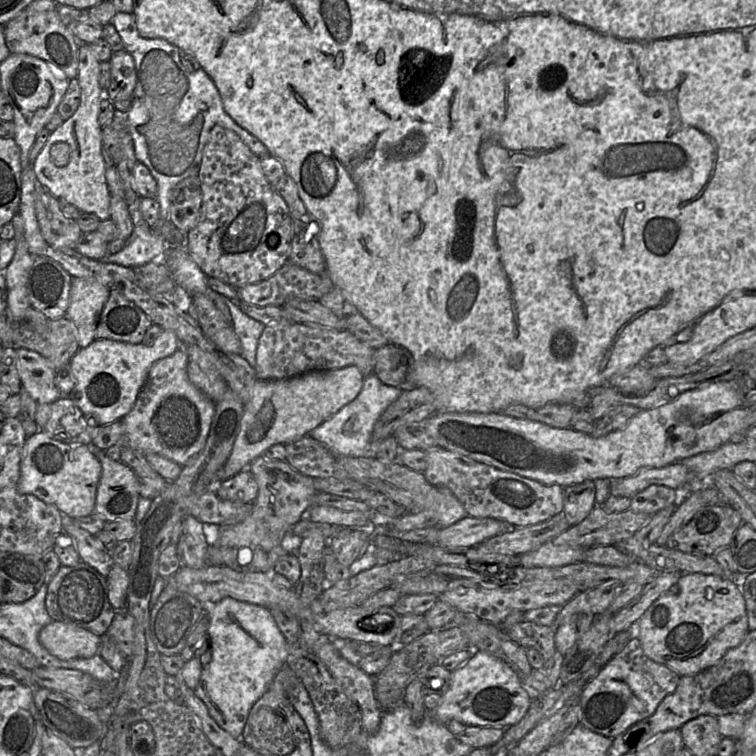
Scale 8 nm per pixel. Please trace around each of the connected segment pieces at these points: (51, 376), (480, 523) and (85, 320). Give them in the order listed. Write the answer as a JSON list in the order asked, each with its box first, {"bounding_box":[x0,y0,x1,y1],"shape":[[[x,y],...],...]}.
[{"bounding_box":[15,348,63,404],"shape":[[[17,348],[15,351],[22,387],[37,404],[52,404],[63,397],[55,385],[56,370],[46,358],[24,348]]]},{"bounding_box":[436,515,508,547],"shape":[[[466,515],[454,524],[440,529],[436,545],[445,547],[471,547],[487,538],[508,531],[504,521]]]},{"bounding_box":[65,278,110,348],"shape":[[[72,278],[70,303],[65,317],[71,320],[76,328],[76,339],[80,348],[85,348],[95,340],[95,330],[99,316],[109,297],[110,289],[92,279]]]}]

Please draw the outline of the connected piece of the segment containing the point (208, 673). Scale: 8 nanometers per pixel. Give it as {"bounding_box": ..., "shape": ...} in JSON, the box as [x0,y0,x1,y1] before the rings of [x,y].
{"bounding_box":[193,597,287,739],"shape":[[[225,597],[217,603],[205,605],[204,609],[209,616],[207,633],[211,640],[212,657],[210,663],[202,669],[193,691],[206,705],[215,722],[232,737],[241,739],[252,706],[269,689],[279,670],[287,664],[287,641],[268,608]]]}

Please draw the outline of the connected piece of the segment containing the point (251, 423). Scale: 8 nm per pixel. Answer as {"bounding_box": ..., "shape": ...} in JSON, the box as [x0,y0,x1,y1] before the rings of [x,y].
{"bounding_box":[220,365,365,480],"shape":[[[354,365],[334,370],[309,371],[285,379],[259,380],[244,405],[240,430],[230,455],[220,470],[221,480],[235,476],[274,444],[285,445],[306,436],[312,429],[351,402],[361,390],[365,376]]]}

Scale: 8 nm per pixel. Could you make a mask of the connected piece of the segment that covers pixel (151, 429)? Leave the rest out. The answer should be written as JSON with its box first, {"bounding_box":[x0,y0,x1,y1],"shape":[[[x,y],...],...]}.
{"bounding_box":[123,346,215,465],"shape":[[[182,346],[172,355],[156,361],[150,368],[147,379],[132,409],[123,418],[127,443],[130,447],[143,454],[159,454],[180,465],[187,463],[203,448],[215,413],[215,402],[190,381],[187,374],[187,365],[188,354]]]}

